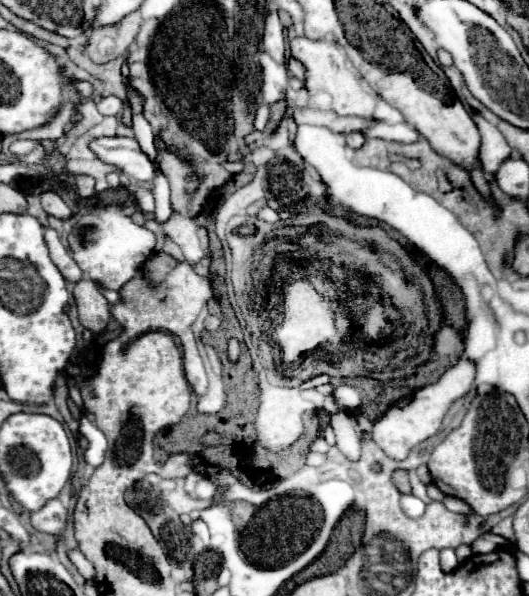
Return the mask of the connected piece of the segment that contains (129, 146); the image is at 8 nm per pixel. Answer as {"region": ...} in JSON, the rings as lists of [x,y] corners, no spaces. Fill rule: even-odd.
{"region":[[[95,138],[89,142],[89,150],[105,164],[111,164],[139,182],[151,182],[159,162],[151,162],[139,148],[135,138]]]}

